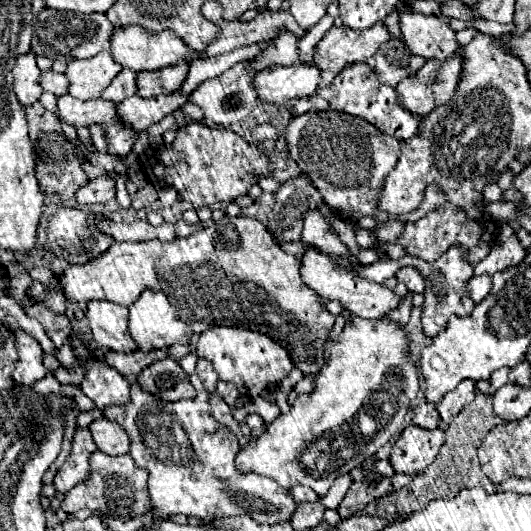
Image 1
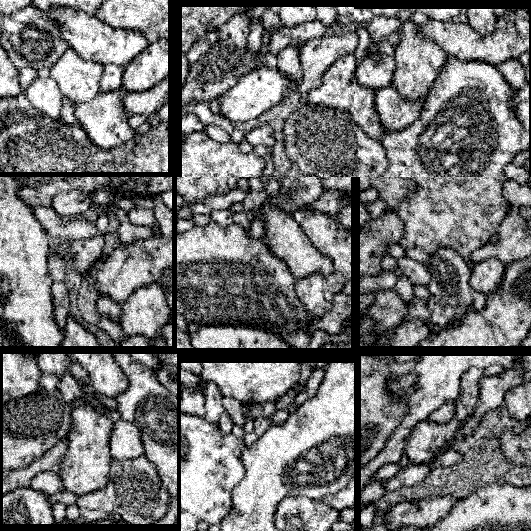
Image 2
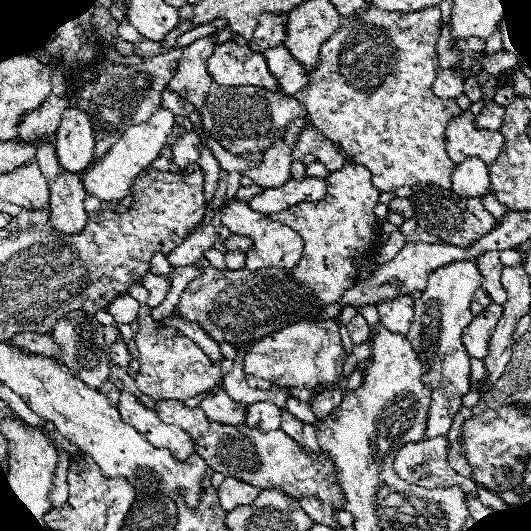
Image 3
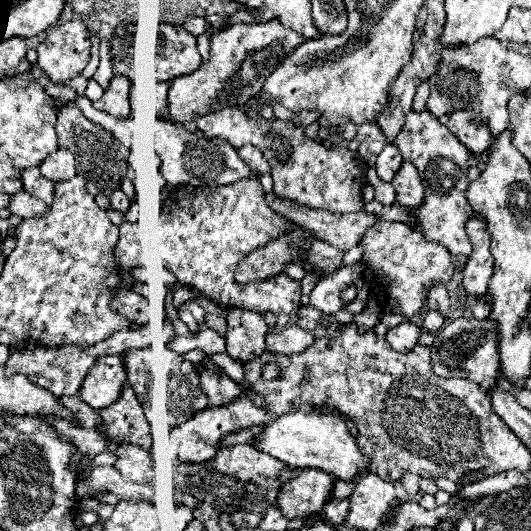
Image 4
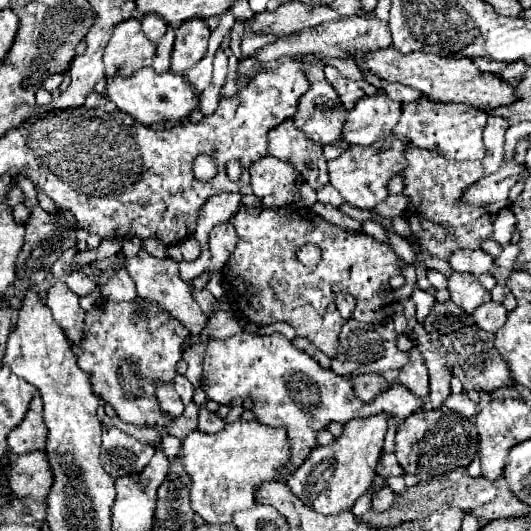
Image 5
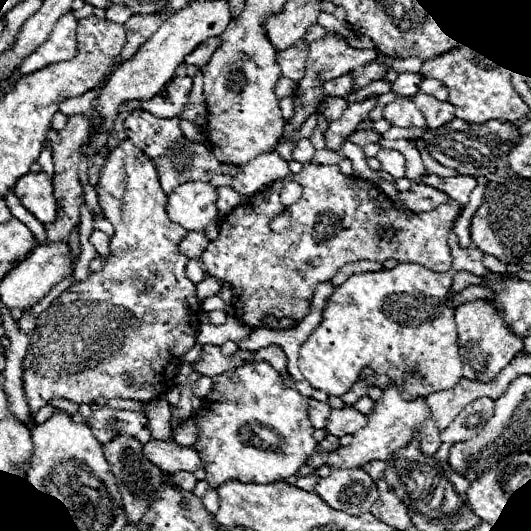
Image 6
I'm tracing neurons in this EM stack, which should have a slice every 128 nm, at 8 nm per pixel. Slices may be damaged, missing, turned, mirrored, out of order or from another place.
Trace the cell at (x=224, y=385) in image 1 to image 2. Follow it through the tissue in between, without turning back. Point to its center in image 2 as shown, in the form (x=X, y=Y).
(x=237, y=410)

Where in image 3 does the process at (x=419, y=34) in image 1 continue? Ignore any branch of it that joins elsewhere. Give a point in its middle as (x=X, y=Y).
(x=310, y=23)

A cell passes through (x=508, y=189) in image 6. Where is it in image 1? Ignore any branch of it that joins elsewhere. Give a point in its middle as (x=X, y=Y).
(x=417, y=449)

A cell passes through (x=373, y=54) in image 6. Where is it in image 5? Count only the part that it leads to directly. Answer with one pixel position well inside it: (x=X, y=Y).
(x=492, y=189)

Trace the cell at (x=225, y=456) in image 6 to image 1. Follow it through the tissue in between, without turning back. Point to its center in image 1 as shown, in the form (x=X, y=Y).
(x=191, y=459)

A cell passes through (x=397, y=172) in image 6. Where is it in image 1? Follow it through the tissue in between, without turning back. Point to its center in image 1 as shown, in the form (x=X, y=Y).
(x=413, y=279)

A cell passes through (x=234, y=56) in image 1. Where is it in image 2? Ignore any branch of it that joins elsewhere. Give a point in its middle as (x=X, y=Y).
(x=255, y=41)

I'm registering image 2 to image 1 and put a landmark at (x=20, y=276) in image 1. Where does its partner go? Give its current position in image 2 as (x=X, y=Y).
(x=15, y=279)

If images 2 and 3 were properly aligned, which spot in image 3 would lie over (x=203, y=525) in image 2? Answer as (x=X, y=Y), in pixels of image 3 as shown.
(x=334, y=516)

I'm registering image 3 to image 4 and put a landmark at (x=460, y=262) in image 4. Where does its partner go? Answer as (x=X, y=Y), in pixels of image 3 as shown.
(x=147, y=402)

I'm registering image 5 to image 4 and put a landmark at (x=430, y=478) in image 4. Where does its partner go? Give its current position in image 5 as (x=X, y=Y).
(x=60, y=101)

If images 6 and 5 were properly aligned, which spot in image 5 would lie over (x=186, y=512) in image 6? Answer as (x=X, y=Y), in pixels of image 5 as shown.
(x=17, y=339)

